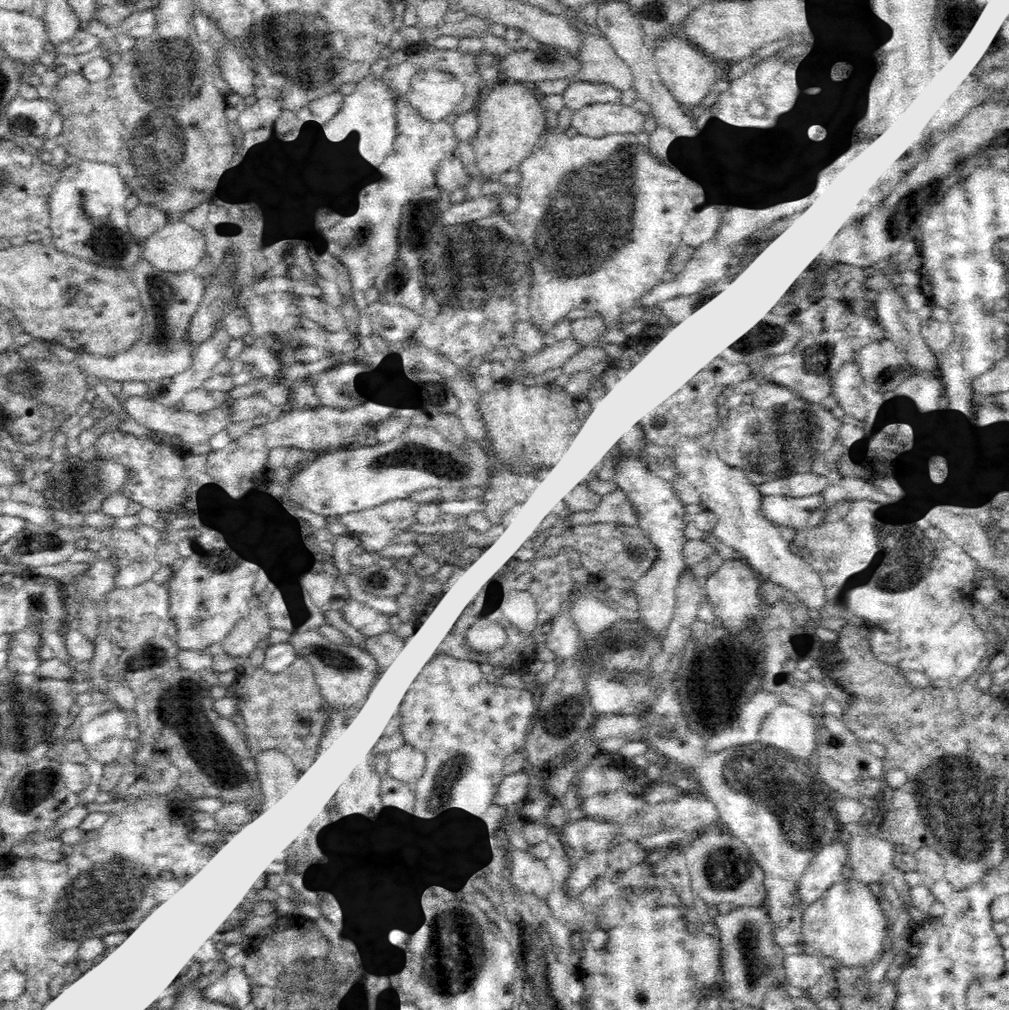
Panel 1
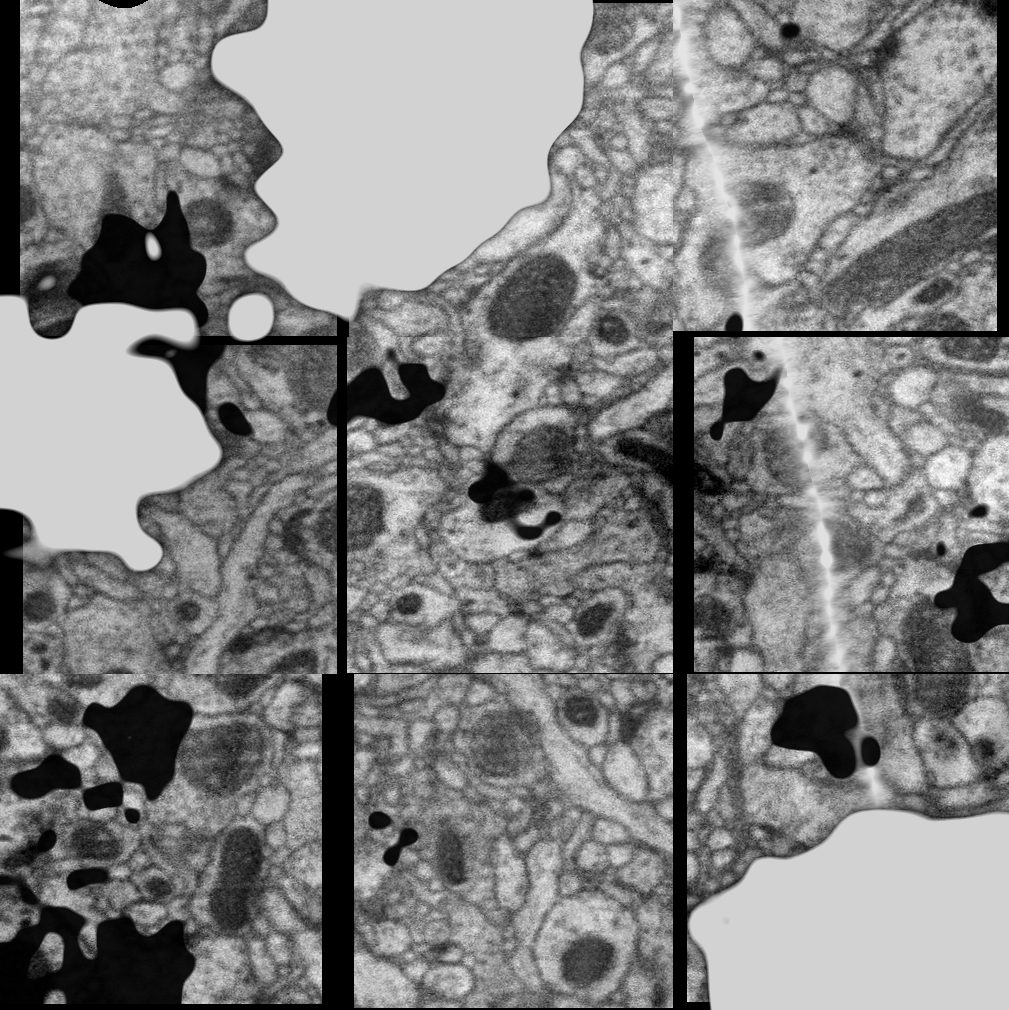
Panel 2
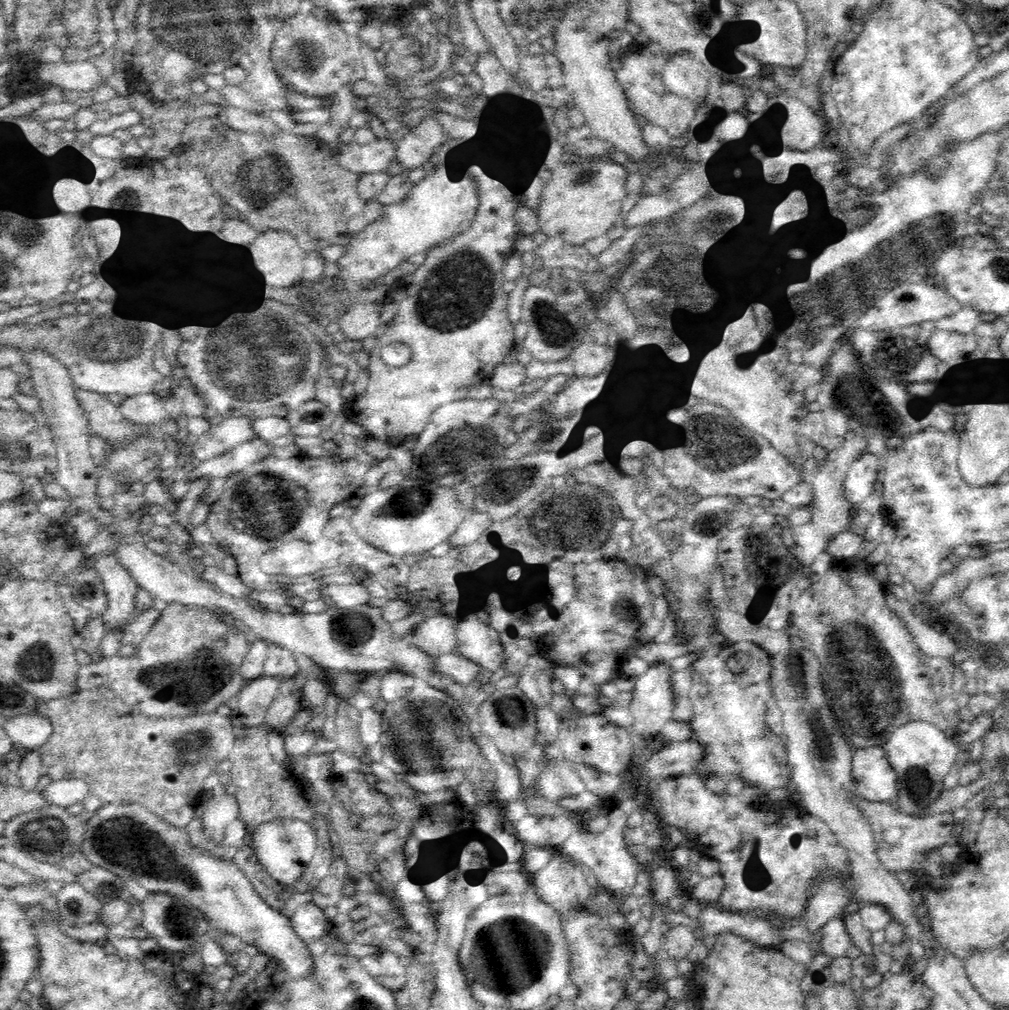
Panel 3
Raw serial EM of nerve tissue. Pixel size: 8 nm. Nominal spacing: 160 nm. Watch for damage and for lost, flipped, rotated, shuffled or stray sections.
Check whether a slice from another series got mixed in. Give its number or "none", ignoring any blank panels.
none

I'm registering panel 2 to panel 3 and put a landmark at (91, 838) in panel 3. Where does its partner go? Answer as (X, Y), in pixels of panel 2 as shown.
(142, 845)

